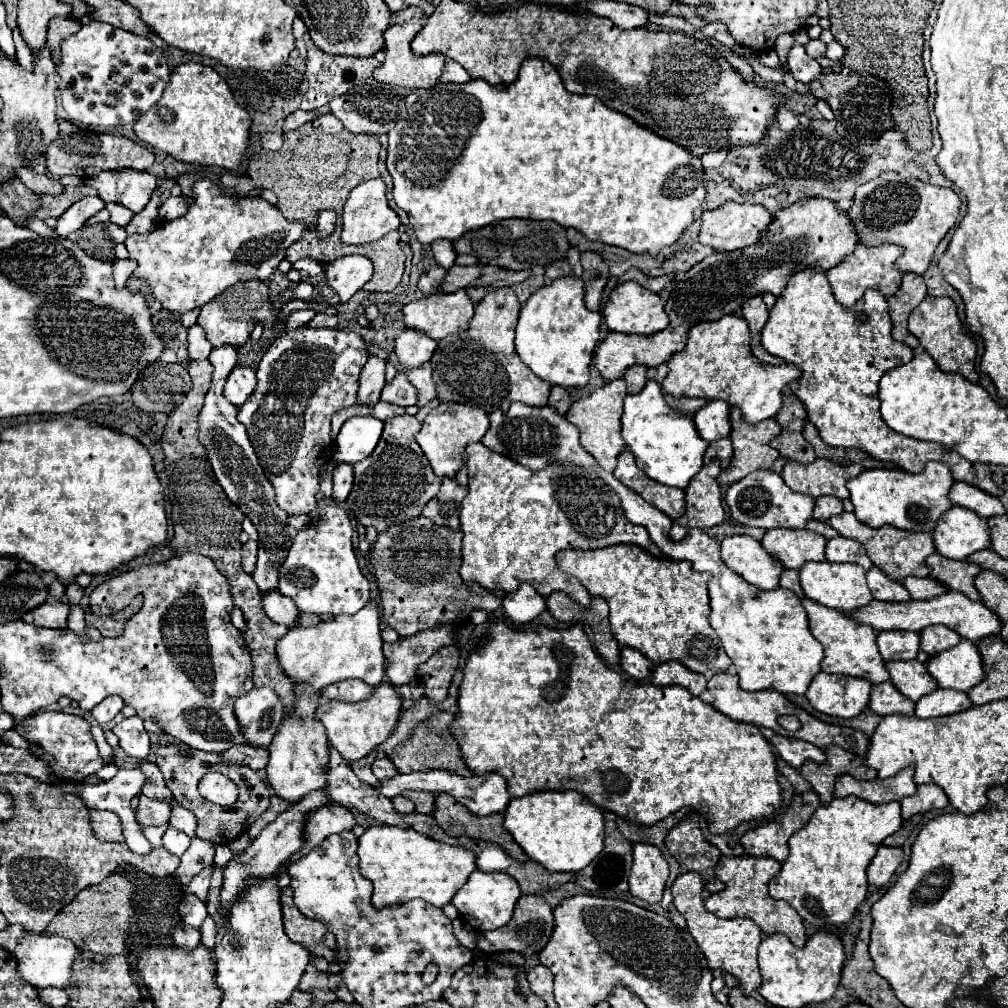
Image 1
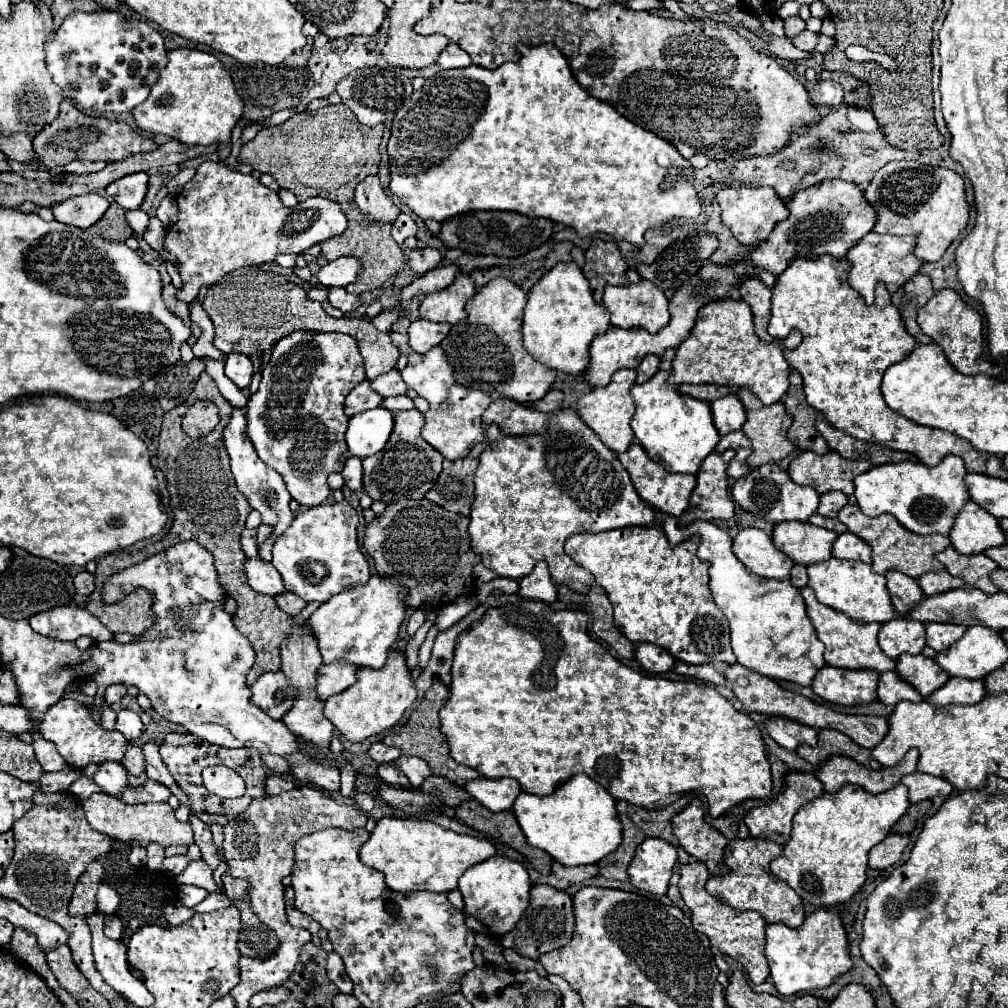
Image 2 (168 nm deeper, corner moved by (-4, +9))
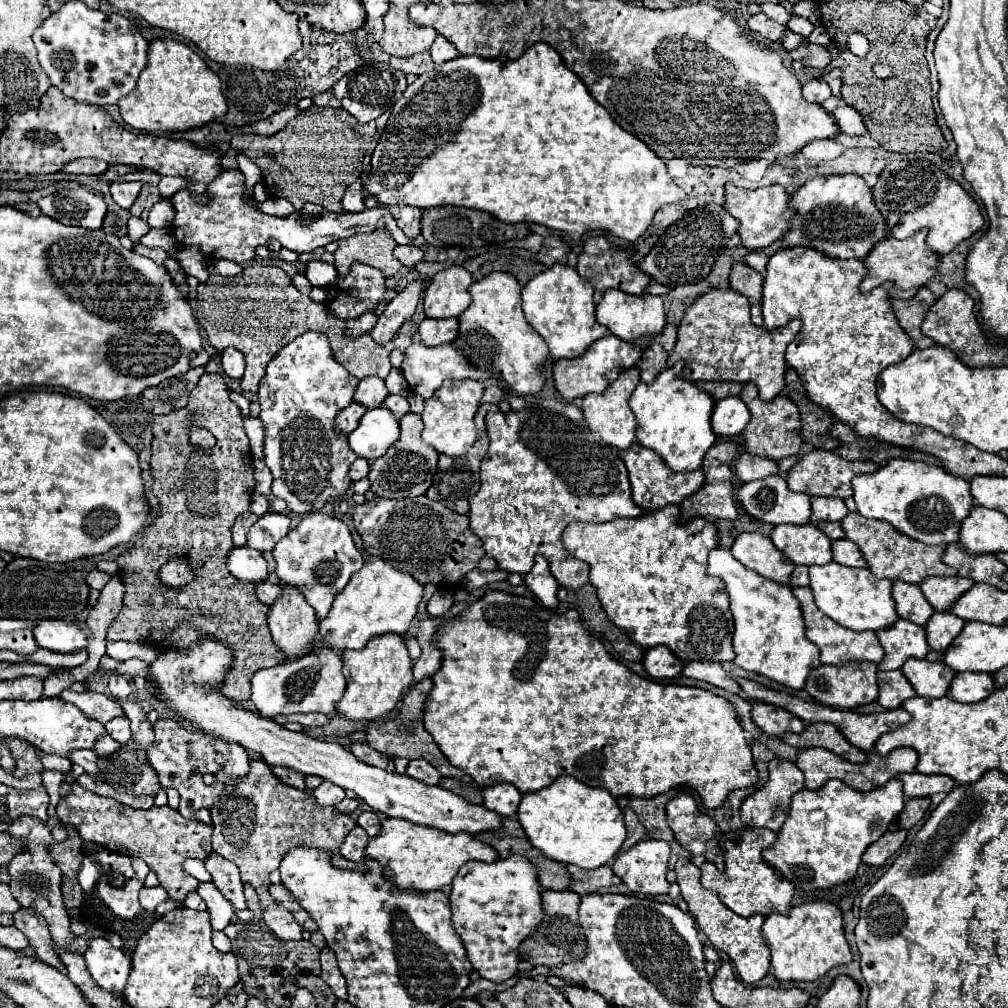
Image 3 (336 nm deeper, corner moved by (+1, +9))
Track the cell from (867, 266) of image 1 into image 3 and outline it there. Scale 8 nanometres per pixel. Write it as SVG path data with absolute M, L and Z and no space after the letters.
M921 229L919 233L911 235L909 239L893 239L893 237L887 237L883 241L879 241L871 251L869 255L863 259L865 263L865 269L867 269L867 275L865 279L861 281L861 291L867 293L871 291L873 287L879 287L883 281L891 281L893 283L893 289L891 289L891 297L901 297L901 299L907 299L907 297L913 297L915 291L921 287L921 285L927 285L929 279L935 275L935 263L939 259L939 255L935 255L927 245L925 245L925 237L927 237L927 229Z

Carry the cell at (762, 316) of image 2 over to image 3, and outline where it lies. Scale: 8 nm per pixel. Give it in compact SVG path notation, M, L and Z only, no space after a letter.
M735 263L729 275L729 283L731 289L745 295L749 299L751 305L751 321L753 325L761 327L763 325L763 317L761 317L761 293L763 293L763 277L751 269L745 263Z

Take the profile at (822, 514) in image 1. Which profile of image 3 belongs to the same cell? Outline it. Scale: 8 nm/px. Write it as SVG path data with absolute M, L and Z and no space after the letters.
M811 497L811 521L841 521L847 515L847 507L839 497Z

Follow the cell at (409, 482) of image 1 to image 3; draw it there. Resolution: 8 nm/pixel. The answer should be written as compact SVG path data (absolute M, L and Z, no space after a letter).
M407 413L403 419L399 419L399 425L401 425L399 441L395 441L395 445L391 445L391 449L387 449L387 453L383 457L379 457L371 463L371 471L367 477L371 481L371 491L377 497L415 499L429 489L433 475L437 471L437 455L439 453L421 441L421 431L423 431L421 415Z

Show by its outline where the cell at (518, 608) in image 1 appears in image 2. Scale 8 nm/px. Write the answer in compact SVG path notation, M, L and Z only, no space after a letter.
M538 561L534 571L520 579L520 595L526 599L538 599L538 601L546 601L546 603L556 601L558 591L548 573L546 561Z

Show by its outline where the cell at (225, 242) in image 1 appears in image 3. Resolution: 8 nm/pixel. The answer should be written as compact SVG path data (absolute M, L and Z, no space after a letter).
M221 169L221 173L207 187L207 203L197 203L189 189L181 189L171 197L175 207L173 233L183 247L197 247L207 259L229 259L235 263L247 263L255 257L255 249L277 239L285 249L305 253L317 247L325 247L331 241L347 239L355 233L371 233L379 227L387 227L399 245L409 245L411 239L397 227L389 209L377 207L361 213L333 213L321 205L307 203L301 211L287 217L267 215L259 209L255 197L245 195L245 177L239 169Z

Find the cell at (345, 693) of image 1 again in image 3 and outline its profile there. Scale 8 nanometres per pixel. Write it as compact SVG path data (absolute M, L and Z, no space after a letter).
M315 649L309 655L289 663L289 665L275 665L271 669L259 669L251 679L251 701L255 703L257 711L263 717L279 717L279 715L291 715L291 713L333 713L335 703L345 693L345 677L341 673L343 661L341 657L331 649Z

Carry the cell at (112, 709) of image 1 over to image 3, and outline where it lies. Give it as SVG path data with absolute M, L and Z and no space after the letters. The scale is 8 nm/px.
M113 673L109 677L109 691L111 691L111 695L115 699L127 699L133 693L133 687L131 687L131 683L123 675Z

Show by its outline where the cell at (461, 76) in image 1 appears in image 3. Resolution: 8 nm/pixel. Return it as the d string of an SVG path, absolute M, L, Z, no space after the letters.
M437 35L435 43L431 45L431 59L435 61L435 65L443 65L445 61L451 61L459 55L459 51L455 49L453 43L449 43L445 37Z

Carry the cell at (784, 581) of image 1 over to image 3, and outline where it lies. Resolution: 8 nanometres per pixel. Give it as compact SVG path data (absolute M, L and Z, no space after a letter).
M797 565L791 573L791 587L807 587L809 585L809 575L805 565Z

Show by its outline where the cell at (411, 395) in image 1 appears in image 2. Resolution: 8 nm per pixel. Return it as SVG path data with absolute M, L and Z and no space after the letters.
M392 369L392 371L376 377L376 379L372 381L372 389L386 399L386 397L392 397L392 395L402 395L402 393L406 393L408 387L406 387L406 383L402 381L400 371L398 371L398 369Z

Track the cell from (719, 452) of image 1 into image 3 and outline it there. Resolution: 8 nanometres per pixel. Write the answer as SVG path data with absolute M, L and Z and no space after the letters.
M741 453L739 459L733 465L735 475L745 483L745 481L755 481L755 479L763 479L769 477L773 473L777 473L777 463L771 459L763 459L757 455L749 455L749 453Z

